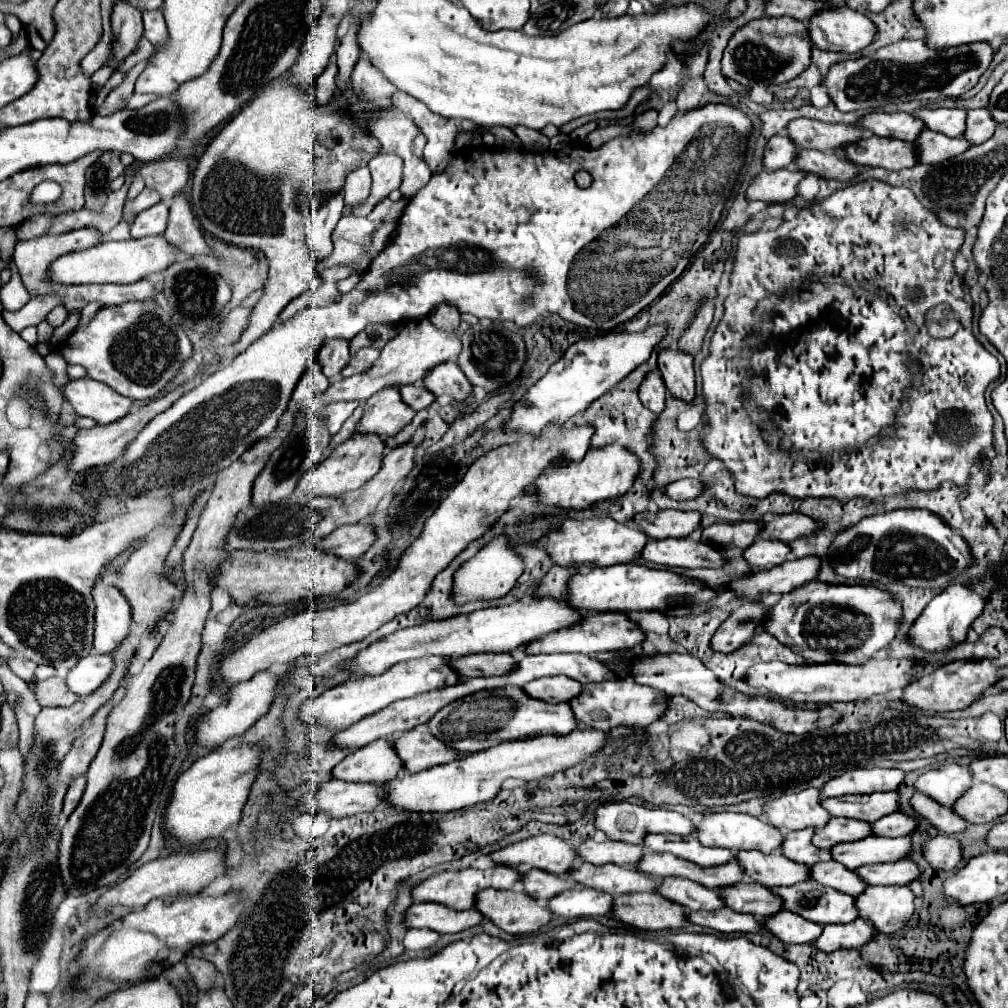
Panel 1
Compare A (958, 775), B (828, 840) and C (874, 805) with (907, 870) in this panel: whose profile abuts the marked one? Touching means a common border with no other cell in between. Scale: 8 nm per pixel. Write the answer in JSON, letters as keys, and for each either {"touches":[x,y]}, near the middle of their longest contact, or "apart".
{"A":"apart","B":"apart","C":"apart"}

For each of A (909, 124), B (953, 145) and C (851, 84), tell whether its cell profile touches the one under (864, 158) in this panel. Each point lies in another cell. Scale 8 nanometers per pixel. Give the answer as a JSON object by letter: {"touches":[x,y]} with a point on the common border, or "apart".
{"A":{"touches":[891,137]},"B":{"touches":[915,152]},"C":"apart"}

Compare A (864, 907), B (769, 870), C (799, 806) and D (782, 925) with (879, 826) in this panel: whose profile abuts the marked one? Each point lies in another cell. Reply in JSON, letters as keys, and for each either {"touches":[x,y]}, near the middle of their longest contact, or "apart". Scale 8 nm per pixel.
{"A":"apart","B":"apart","C":"apart","D":"apart"}

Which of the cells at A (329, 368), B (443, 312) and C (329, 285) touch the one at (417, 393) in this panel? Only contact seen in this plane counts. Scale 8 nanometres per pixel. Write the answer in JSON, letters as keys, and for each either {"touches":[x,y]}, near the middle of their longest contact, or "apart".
{"A":"apart","B":"apart","C":"apart"}

